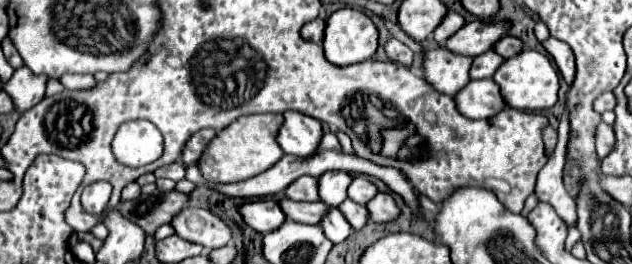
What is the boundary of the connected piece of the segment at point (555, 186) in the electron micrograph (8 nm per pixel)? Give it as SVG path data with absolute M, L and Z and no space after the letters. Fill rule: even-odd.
M563 118L559 124L559 140L557 146L547 162L547 166L539 172L537 178L537 200L551 204L557 212L561 212L561 218L565 218L565 224L571 226L577 220L575 212L575 200L569 198L565 186L563 186L563 168L565 168L565 152L569 142L570 124L567 118Z

